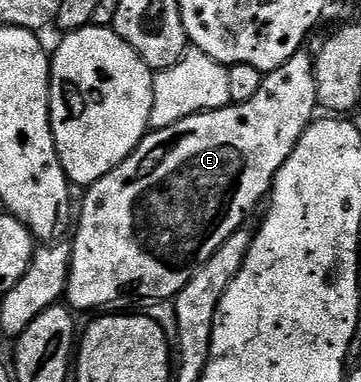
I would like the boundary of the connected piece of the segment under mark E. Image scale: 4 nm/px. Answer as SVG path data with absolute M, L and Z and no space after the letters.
M304 50L294 53L282 67L267 73L260 81L258 94L254 94L254 98L250 98L246 102L229 103L226 108L216 108L213 112L199 112L190 118L182 118L178 122L174 122L174 126L149 131L148 135L140 141L139 146L117 168L110 170L102 179L90 185L85 191L88 193L84 196L84 205L80 208L80 221L76 224L76 237L71 237L70 240L72 265L68 275L66 293L66 304L69 309L75 310L77 313L79 313L78 311L88 312L91 308L104 308L107 304L122 299L123 296L141 296L144 300L171 301L182 290L182 286L186 286L186 282L190 282L194 270L198 270L198 266L202 262L206 262L206 258L210 258L210 254L214 254L214 250L218 250L218 246L222 246L222 242L226 242L226 238L230 238L230 234L234 234L234 230L242 227L245 223L244 215L254 211L256 203L260 199L261 203L269 195L272 189L272 179L276 177L278 170L294 150L298 138L312 123L314 119L312 111L317 111L316 82L312 79L314 60L309 53L308 56L306 53L307 51Z

